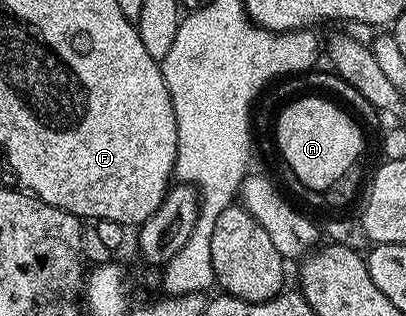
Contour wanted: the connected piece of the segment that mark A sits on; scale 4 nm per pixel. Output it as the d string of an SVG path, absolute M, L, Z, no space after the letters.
M299 96L284 103L278 109L274 117L273 135L278 155L281 160L283 156L288 170L309 191L323 194L329 186L333 186L333 182L337 182L337 178L341 178L341 174L345 174L345 170L356 167L360 163L358 160L363 152L363 132L359 127L361 124L356 117L328 100L326 96Z

